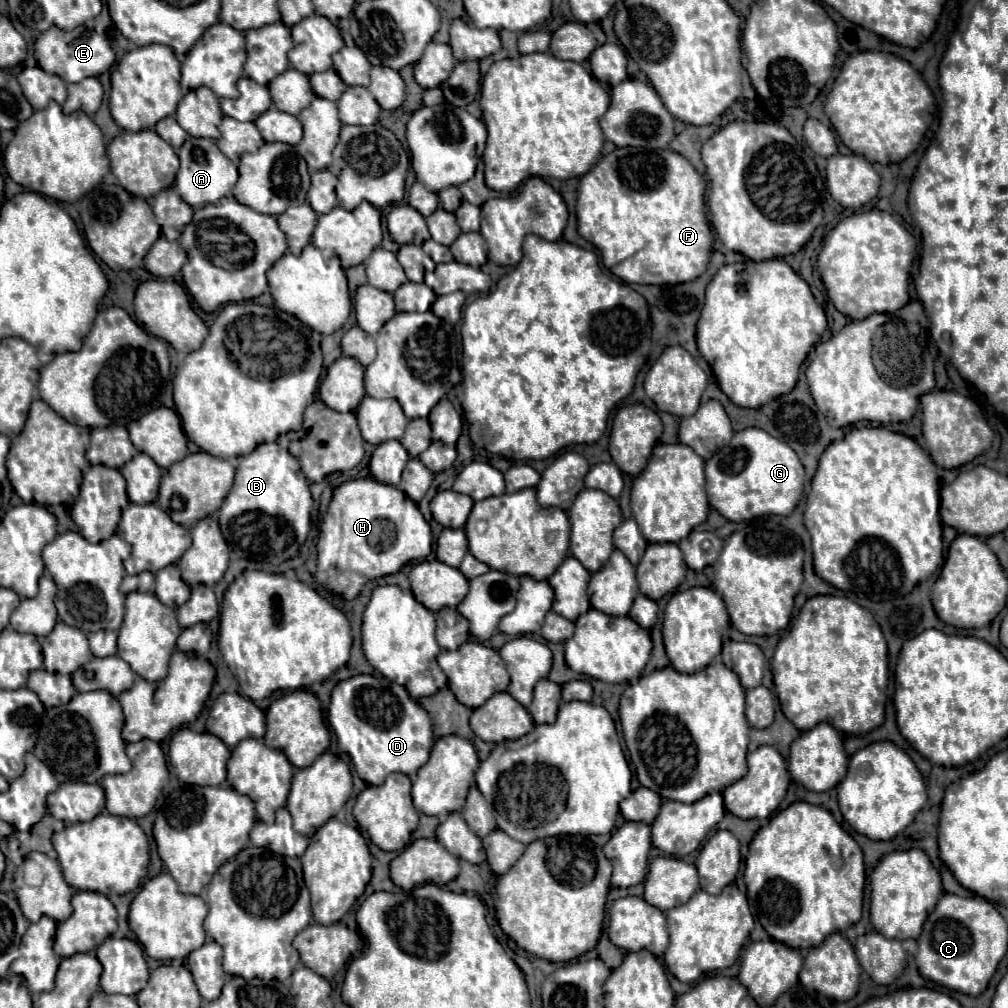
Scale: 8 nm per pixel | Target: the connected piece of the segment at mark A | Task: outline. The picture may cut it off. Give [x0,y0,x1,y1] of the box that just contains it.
[175,136,237,208]

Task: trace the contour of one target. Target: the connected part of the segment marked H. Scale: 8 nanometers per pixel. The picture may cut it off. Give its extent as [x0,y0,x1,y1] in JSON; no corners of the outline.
[317,478,431,600]

